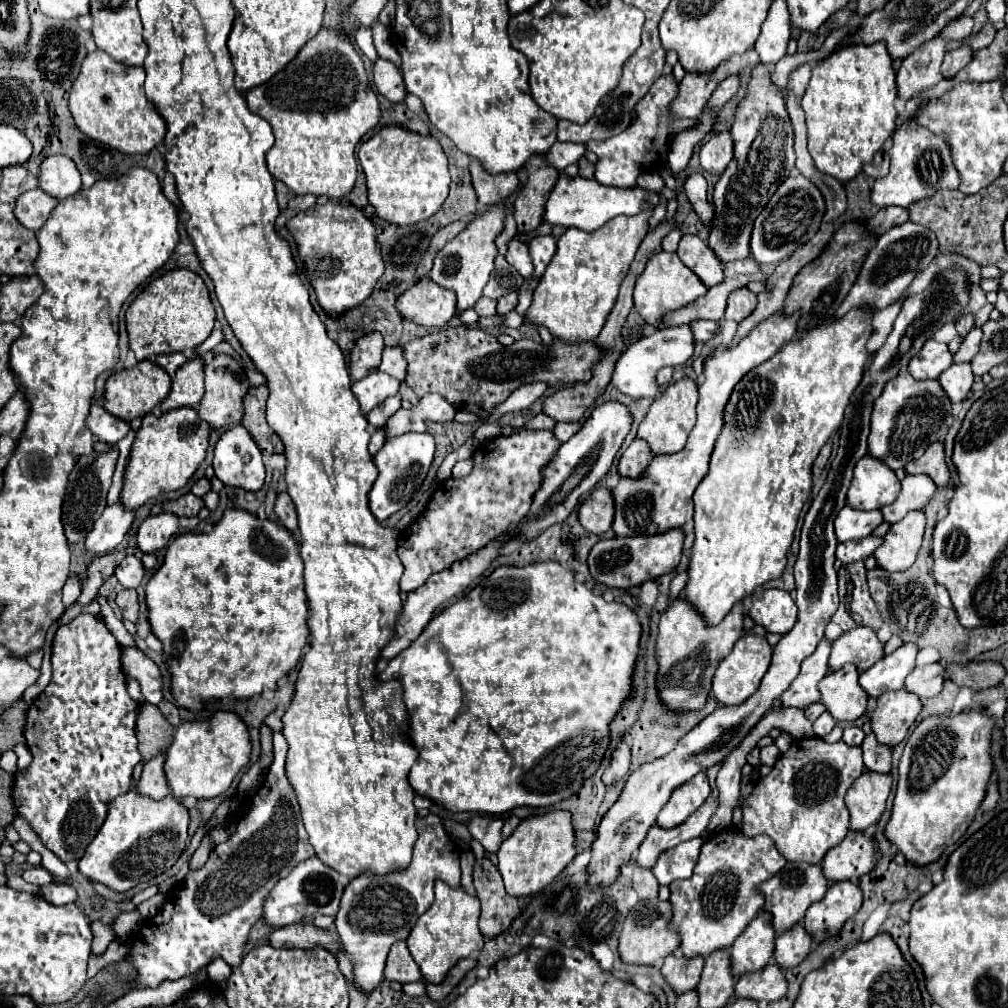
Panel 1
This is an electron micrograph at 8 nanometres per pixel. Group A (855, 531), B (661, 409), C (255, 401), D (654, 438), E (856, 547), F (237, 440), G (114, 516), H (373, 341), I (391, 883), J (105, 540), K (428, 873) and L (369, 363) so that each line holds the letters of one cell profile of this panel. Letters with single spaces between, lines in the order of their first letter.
A
B D
C
E
F
G J
H L
I K

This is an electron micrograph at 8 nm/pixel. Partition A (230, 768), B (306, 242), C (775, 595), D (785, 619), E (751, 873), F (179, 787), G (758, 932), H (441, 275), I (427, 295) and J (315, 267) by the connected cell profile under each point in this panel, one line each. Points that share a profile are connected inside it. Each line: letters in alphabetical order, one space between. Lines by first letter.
A F
B J
C D
E
G
H
I

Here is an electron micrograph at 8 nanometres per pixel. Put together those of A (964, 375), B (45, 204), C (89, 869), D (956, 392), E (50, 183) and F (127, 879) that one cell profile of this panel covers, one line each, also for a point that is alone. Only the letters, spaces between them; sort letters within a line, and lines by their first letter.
A D
B
C F
E

